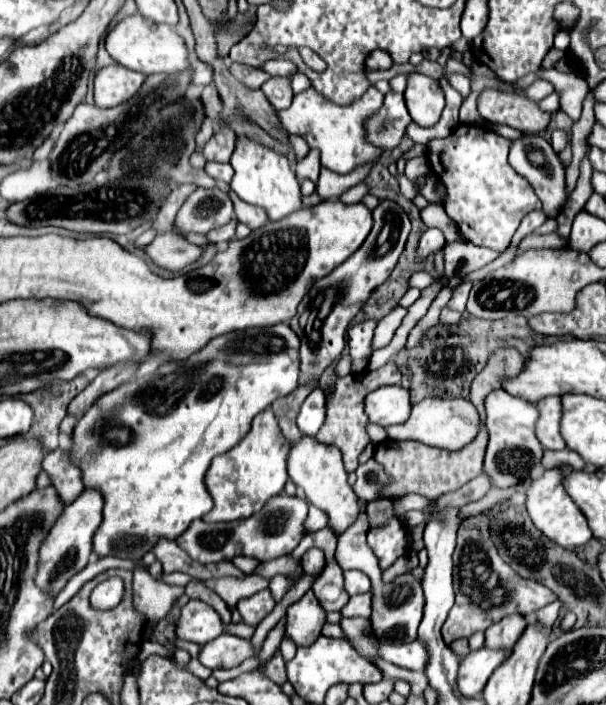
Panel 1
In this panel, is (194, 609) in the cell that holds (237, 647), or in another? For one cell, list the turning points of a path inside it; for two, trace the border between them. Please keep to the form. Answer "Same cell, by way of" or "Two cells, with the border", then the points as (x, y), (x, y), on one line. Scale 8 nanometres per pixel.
Two cells, with the border (202, 647), (205, 646), (207, 642), (212, 642), (215, 638), (218, 638), (222, 633), (225, 632)

